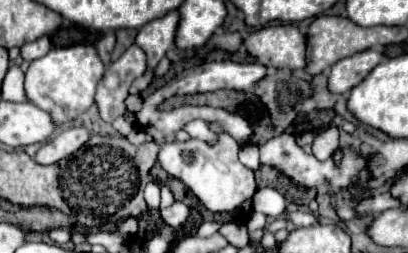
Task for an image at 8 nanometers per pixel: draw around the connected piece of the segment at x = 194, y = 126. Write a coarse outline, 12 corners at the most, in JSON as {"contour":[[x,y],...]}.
{"contour":[[199,119],[187,123],[185,131],[209,145],[219,141],[219,135],[209,129],[209,123]]}

